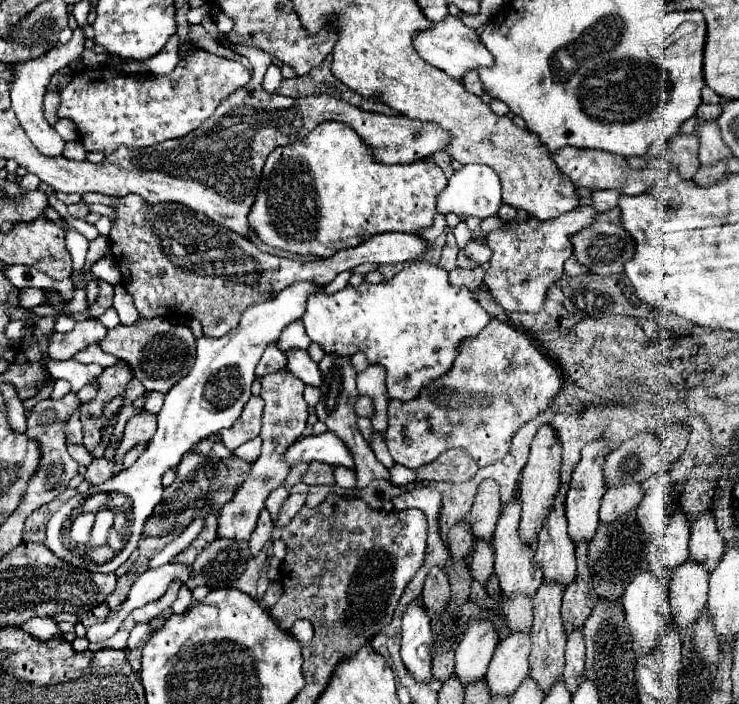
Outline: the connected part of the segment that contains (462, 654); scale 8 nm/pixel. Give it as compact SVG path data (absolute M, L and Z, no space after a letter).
M488 619L470 621L468 631L456 649L454 677L466 685L484 679L486 667L496 649L496 627Z

